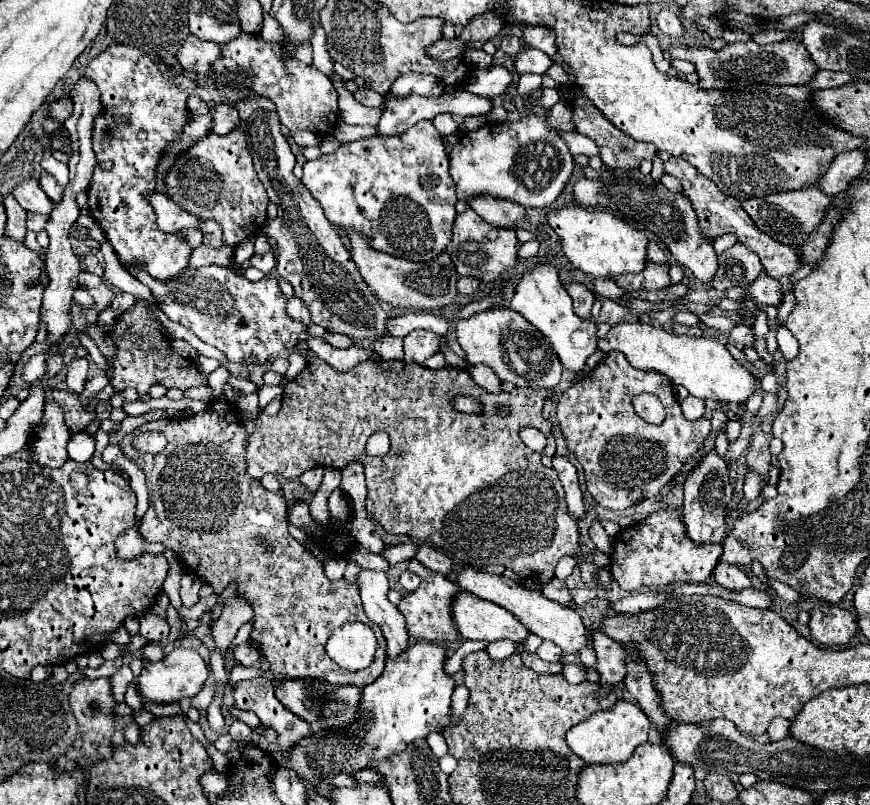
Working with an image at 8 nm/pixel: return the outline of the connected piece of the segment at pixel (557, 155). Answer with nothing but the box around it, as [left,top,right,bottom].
[450,100,576,208]

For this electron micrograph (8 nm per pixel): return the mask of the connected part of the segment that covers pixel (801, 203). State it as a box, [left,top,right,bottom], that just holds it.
[744,186,832,244]

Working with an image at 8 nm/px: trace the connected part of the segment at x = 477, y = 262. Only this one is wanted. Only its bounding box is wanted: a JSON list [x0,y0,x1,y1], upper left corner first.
[446,208,520,282]

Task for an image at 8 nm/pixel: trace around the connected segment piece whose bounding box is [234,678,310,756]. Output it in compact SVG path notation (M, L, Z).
M252 678L234 686L234 706L254 712L266 728L272 728L278 736L278 752L284 756L298 744L298 740L310 736L310 726L278 704L272 682L264 678Z

